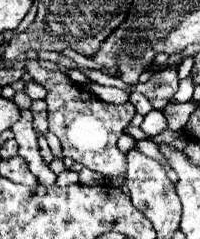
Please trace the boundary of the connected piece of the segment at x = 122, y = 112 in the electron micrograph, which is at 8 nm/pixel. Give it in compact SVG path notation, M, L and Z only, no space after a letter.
M27 61L27 73L33 77L33 81L47 87L45 103L49 113L49 131L59 137L63 155L73 157L87 169L99 171L107 177L111 175L125 177L127 155L119 151L117 139L121 137L125 127L131 123L135 115L135 107L131 103L125 103L125 105L105 103L95 93L81 89L65 73L43 69L39 61Z

